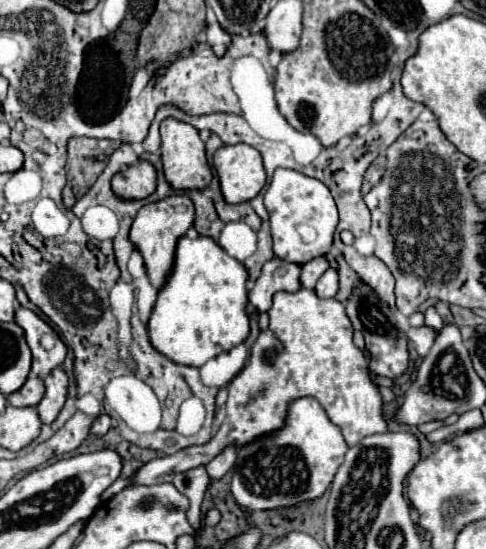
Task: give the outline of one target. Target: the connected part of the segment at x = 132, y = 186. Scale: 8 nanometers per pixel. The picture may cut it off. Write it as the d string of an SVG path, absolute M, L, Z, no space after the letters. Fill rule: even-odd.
M139 159L125 171L119 171L113 181L113 191L123 199L143 199L157 187L157 173L149 161Z

